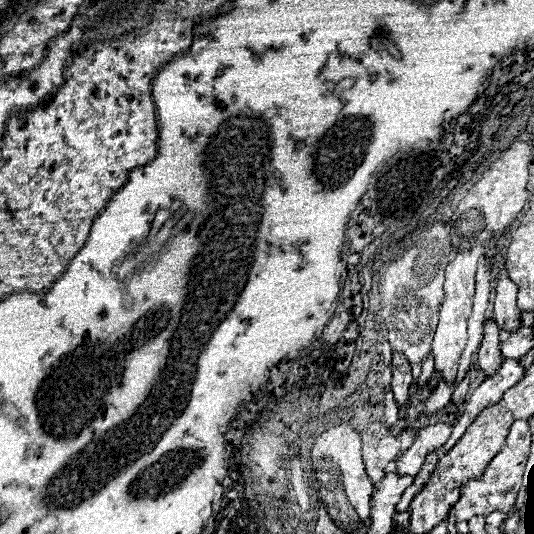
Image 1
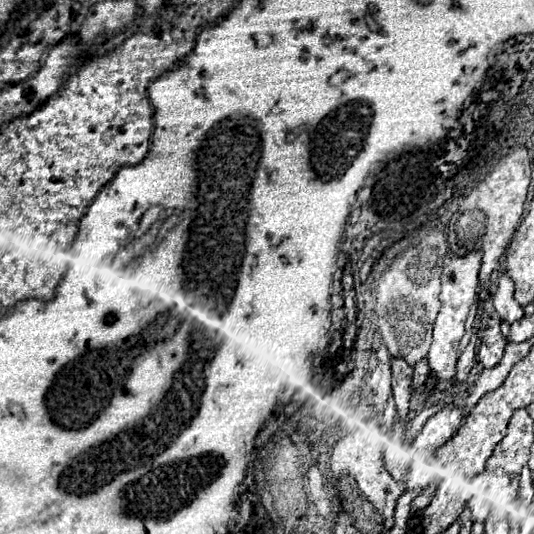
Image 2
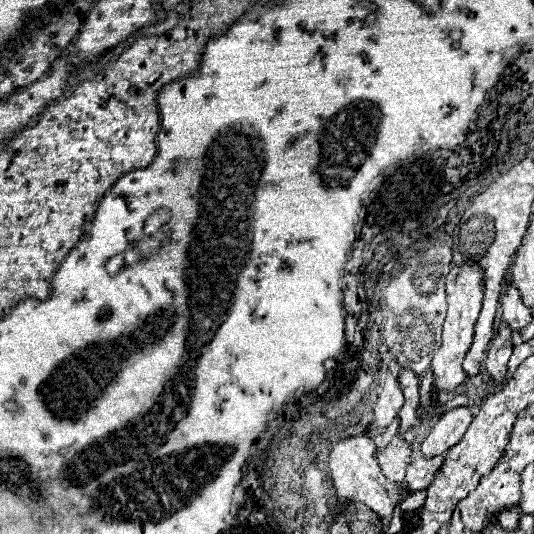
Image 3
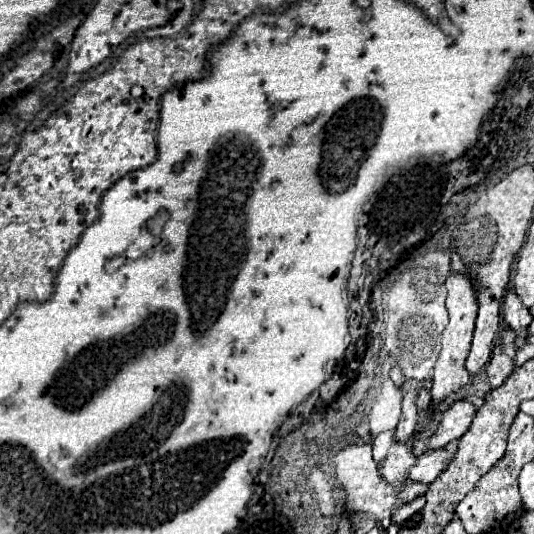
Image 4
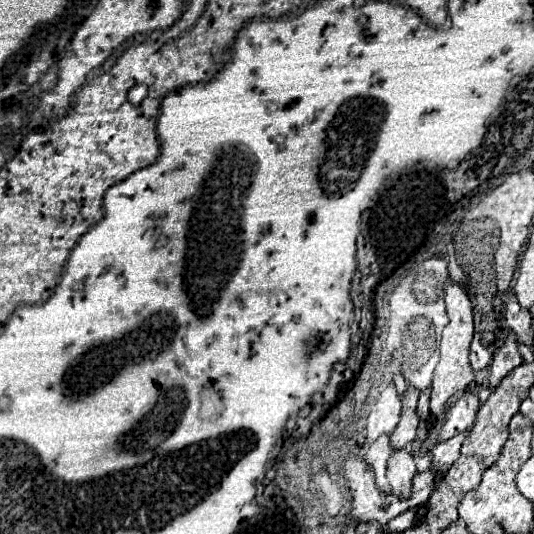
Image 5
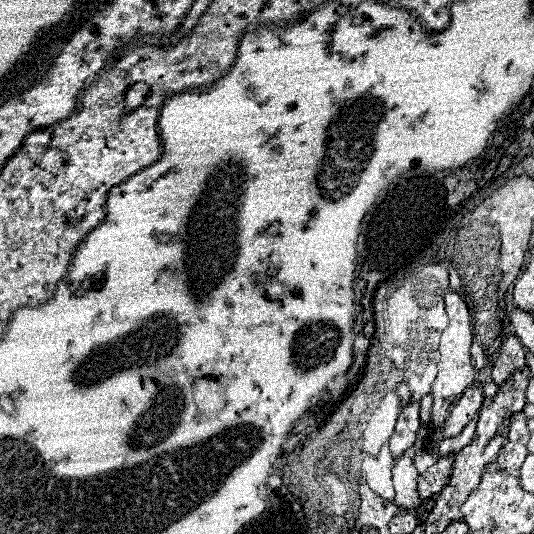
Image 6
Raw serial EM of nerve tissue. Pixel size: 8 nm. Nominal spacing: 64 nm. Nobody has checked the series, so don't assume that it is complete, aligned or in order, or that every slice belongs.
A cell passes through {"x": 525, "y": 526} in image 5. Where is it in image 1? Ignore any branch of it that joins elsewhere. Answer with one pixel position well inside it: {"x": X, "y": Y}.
{"x": 498, "y": 488}

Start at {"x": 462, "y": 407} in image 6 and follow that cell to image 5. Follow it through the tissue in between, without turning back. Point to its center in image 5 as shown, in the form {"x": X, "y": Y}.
{"x": 464, "y": 412}

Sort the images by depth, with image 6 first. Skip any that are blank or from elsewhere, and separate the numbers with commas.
6, 5, 4, 3, 2, 1

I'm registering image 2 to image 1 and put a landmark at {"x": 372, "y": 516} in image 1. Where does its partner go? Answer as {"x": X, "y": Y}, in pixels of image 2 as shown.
{"x": 390, "y": 510}

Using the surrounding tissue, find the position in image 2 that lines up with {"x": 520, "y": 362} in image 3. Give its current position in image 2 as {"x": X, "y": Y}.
{"x": 514, "y": 359}

